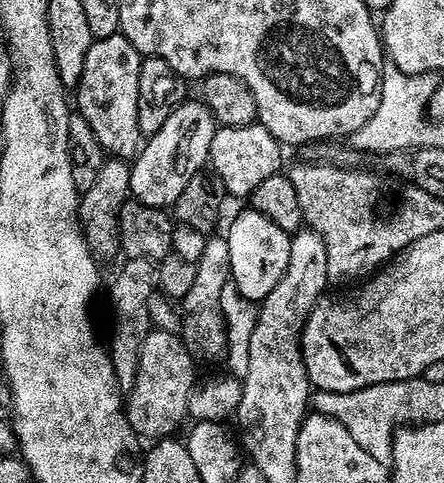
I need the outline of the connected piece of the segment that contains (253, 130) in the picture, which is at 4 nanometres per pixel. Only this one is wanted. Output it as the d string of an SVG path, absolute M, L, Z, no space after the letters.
M259 123L230 127L229 125L217 128L214 139L210 143L210 169L218 178L223 192L236 197L247 198L262 183L262 179L270 179L281 168L281 142L272 136L270 130Z

